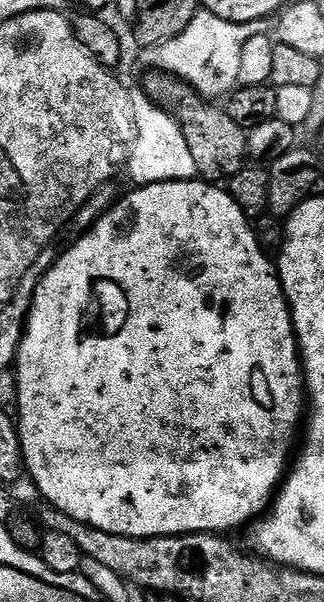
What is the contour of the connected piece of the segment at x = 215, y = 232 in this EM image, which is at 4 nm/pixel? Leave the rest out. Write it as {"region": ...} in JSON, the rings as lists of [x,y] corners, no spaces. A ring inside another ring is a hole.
{"region":[[[187,181],[185,183],[152,183],[139,186],[130,197],[130,204],[121,209],[110,212],[104,216],[94,231],[90,231],[47,275],[46,281],[39,285],[38,293],[32,307],[30,316],[25,316],[22,344],[18,347],[16,360],[16,374],[18,376],[18,410],[16,412],[16,426],[18,435],[22,439],[22,458],[29,478],[38,486],[39,496],[47,499],[49,506],[55,511],[68,513],[76,521],[86,523],[89,527],[100,529],[104,533],[123,535],[126,539],[155,539],[169,535],[205,535],[207,533],[230,533],[245,523],[253,524],[259,517],[269,512],[279,490],[280,484],[288,474],[292,463],[290,450],[295,447],[300,439],[300,428],[304,423],[304,412],[308,407],[308,392],[306,389],[306,376],[302,370],[302,357],[298,350],[298,334],[294,332],[294,318],[290,312],[290,303],[282,288],[282,280],[278,277],[278,268],[272,262],[271,256],[264,250],[260,235],[257,230],[250,228],[251,220],[240,209],[229,190],[218,185],[211,185],[206,181]],[[263,375],[270,379],[270,407],[262,403],[258,395],[254,395],[254,379]]]}

